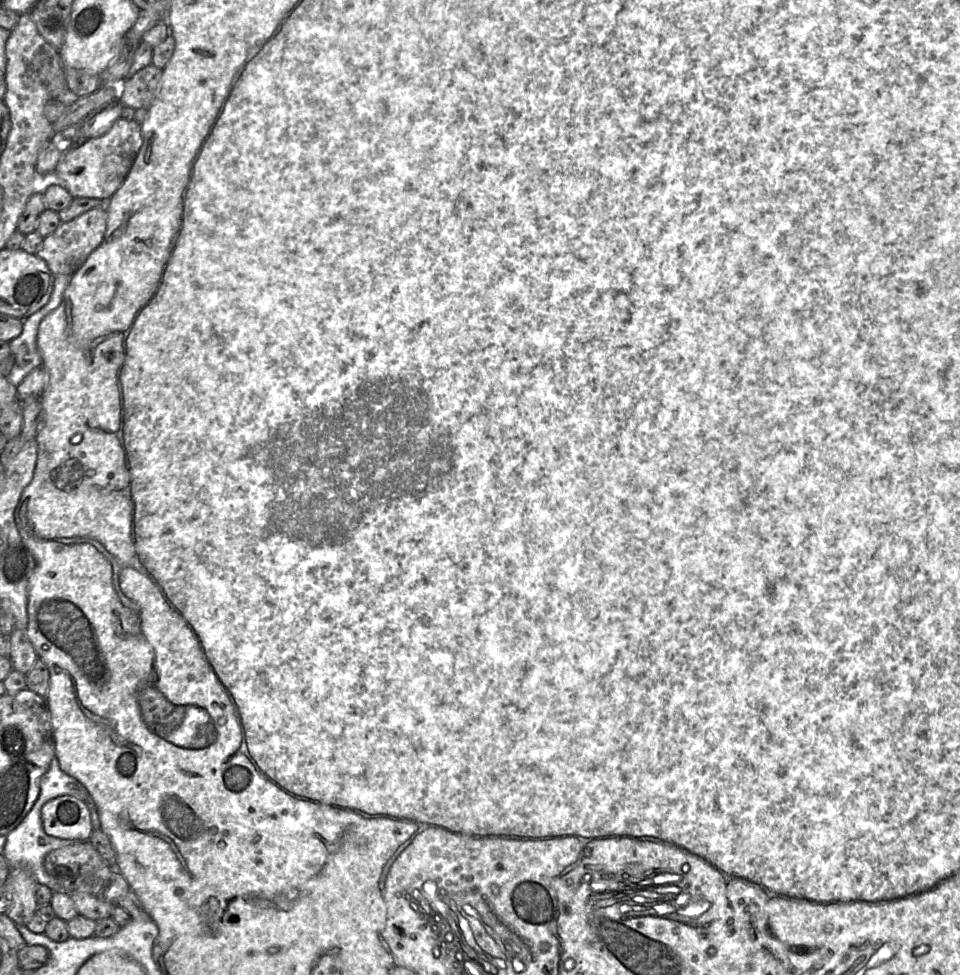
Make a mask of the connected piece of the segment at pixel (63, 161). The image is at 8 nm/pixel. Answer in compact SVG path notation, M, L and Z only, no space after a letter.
M119 118L106 133L87 139L83 143L73 144L65 150L54 171L60 180L60 185L65 187L73 198L93 198L108 201L127 176L141 144L141 125L134 120Z

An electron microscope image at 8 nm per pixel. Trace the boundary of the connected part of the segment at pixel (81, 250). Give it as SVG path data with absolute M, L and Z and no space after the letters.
M96 207L68 222L61 222L54 232L44 237L36 255L46 262L53 275L72 275L101 244L106 230L106 221L106 208Z

